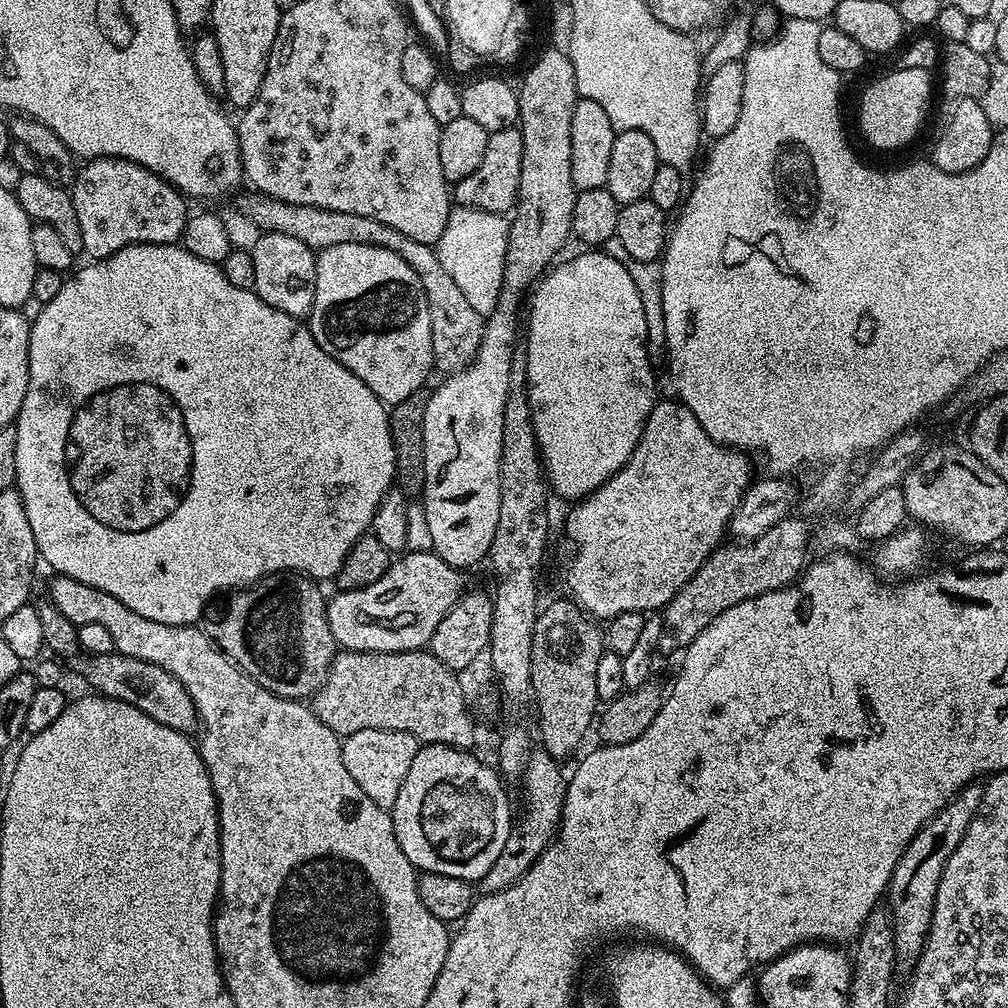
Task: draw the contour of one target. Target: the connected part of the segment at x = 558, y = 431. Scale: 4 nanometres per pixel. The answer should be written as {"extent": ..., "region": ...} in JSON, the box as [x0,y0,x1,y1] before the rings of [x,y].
{"extent":[522,250,658,502],"region":[[[604,250],[580,251],[584,252],[570,257],[569,260],[561,259],[555,267],[545,272],[535,287],[531,289],[532,305],[528,308],[528,345],[522,349],[528,379],[526,385],[528,405],[532,411],[532,426],[542,461],[542,472],[546,477],[547,487],[555,495],[557,492],[558,495],[565,496],[568,502],[579,502],[585,496],[601,488],[632,457],[642,438],[642,430],[650,418],[650,410],[658,402],[656,376],[652,373],[652,360],[648,357],[648,312],[644,309],[644,296],[640,293],[635,278],[628,273],[627,266],[629,267],[629,265],[623,259],[620,261],[615,260],[612,256],[607,256]]]}

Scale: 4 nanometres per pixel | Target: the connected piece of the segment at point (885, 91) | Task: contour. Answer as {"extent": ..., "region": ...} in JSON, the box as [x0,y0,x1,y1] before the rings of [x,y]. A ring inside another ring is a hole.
{"extent":[860,67,932,148],"region":[[[893,67],[893,72],[880,76],[860,96],[860,128],[864,136],[876,148],[900,148],[908,144],[920,132],[924,124],[924,115],[928,112],[928,103],[932,100],[932,75],[926,68]]]}

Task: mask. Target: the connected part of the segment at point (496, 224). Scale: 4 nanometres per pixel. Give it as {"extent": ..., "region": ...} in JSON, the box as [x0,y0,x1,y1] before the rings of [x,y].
{"extent":[434,206,509,318],"region":[[[456,206],[446,218],[442,238],[434,246],[446,274],[454,278],[470,306],[485,318],[491,316],[500,297],[508,249],[508,226],[509,221],[499,212]]]}

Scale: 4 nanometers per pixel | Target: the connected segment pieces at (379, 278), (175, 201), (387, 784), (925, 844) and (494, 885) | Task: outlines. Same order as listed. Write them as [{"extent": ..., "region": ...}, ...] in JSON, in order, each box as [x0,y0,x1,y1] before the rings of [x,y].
[{"extent":[306,246,434,406],"region":[[[330,246],[316,257],[316,289],[312,313],[306,318],[314,342],[330,354],[350,374],[358,374],[370,390],[385,405],[391,406],[410,398],[410,394],[425,387],[428,375],[434,372],[432,362],[432,335],[430,334],[430,306],[418,274],[394,254],[378,246]]]},{"extent":[70,156,190,261],"region":[[[102,156],[99,160],[89,160],[77,171],[75,180],[70,185],[74,210],[78,210],[78,226],[82,226],[82,246],[83,255],[91,258],[93,261],[105,260],[110,254],[122,250],[131,244],[174,244],[183,237],[184,224],[190,215],[190,209],[187,208],[185,197],[181,196],[180,191],[172,184],[167,184],[158,174],[146,170],[129,160],[115,160],[109,156]]]},{"extent":[340,730,421,809],"region":[[[358,730],[354,734],[343,737],[340,749],[342,750],[342,762],[346,762],[346,770],[358,786],[362,786],[362,791],[366,793],[366,798],[378,802],[380,808],[392,809],[394,802],[398,798],[398,790],[402,790],[402,782],[406,774],[410,774],[410,762],[414,762],[414,754],[421,748],[419,740],[415,740],[410,734],[405,732],[395,732],[394,730]]]},{"extent":[886,783,984,962],"region":[[[979,783],[967,784],[937,816],[932,817],[924,825],[923,830],[912,839],[910,846],[906,846],[894,870],[892,880],[888,883],[886,893],[886,904],[892,918],[897,957],[904,959],[905,956],[908,962],[912,962],[924,949],[924,940],[932,925],[938,882],[942,882],[946,862],[950,862],[950,854],[958,850],[970,822],[976,817],[976,811],[980,809],[983,797],[984,790]]]},{"extent":[478,748,568,895],"region":[[[543,748],[535,749],[529,753],[527,770],[524,771],[522,777],[524,812],[513,823],[510,836],[502,846],[502,851],[498,854],[494,866],[478,882],[481,893],[488,895],[510,887],[555,839],[559,829],[561,810],[564,807],[565,792],[568,789],[567,775],[560,768],[559,761],[553,759]]]}]

